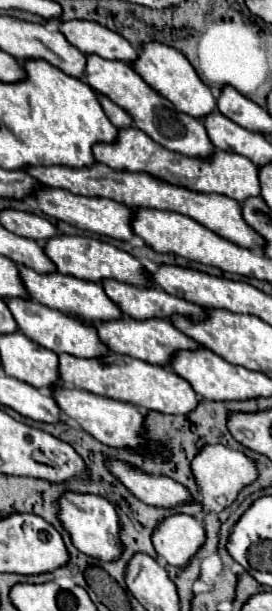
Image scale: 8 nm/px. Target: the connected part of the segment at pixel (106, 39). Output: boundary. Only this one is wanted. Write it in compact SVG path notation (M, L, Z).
M59 21L57 29L65 35L65 39L75 45L81 53L97 53L103 59L119 59L125 63L135 61L137 51L133 45L119 37L119 33L95 23L95 21Z

